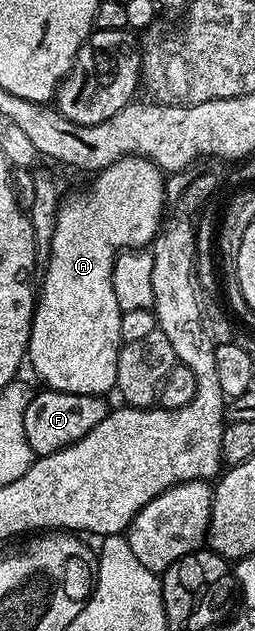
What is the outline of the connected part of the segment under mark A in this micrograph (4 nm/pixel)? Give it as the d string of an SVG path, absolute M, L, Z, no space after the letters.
M122 157L116 163L112 163L101 173L93 178L90 185L90 193L82 197L70 197L58 206L58 218L56 219L56 231L52 231L52 247L50 248L50 260L45 262L46 274L40 277L40 292L36 297L34 306L34 322L30 325L30 348L28 350L28 365L34 368L34 373L43 382L47 389L64 391L65 393L79 393L80 395L92 395L100 397L110 395L116 389L116 359L118 352L124 344L120 335L120 319L123 311L116 299L116 291L113 290L113 267L116 251L141 250L153 242L154 236L158 234L159 228L164 220L162 207L166 201L166 187L164 184L163 170L147 161L144 157Z

